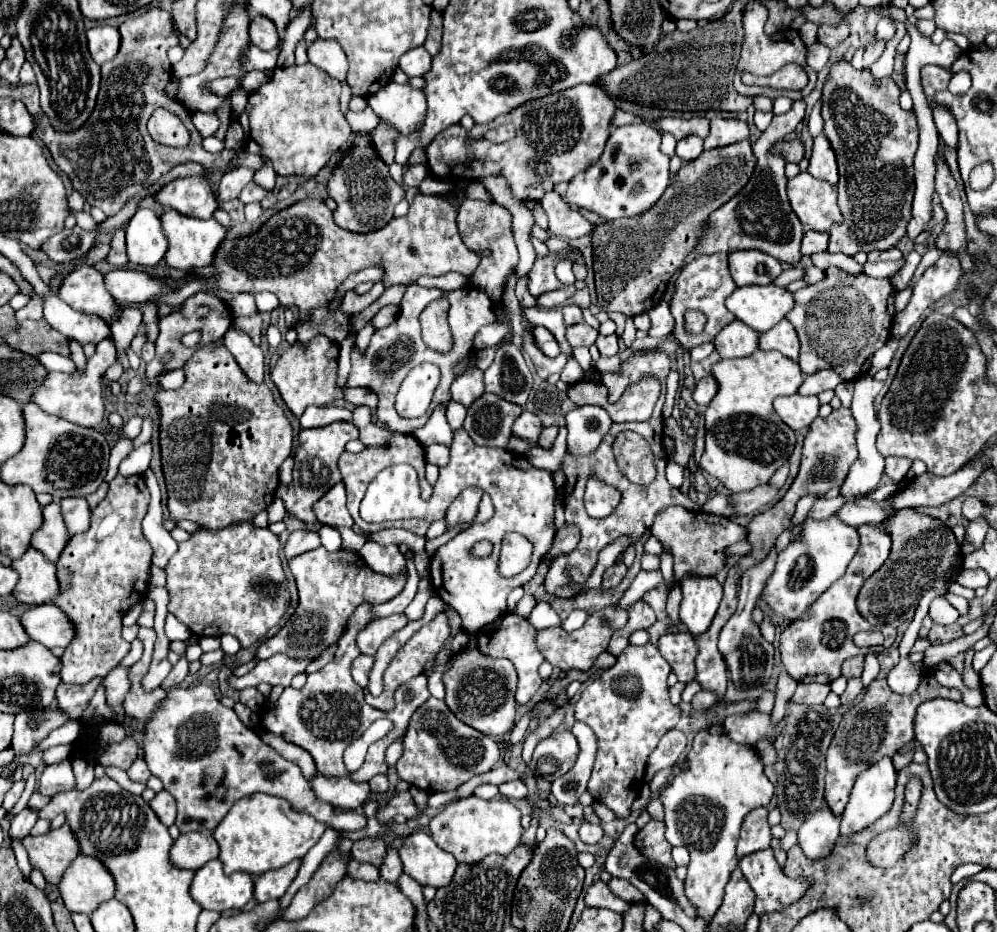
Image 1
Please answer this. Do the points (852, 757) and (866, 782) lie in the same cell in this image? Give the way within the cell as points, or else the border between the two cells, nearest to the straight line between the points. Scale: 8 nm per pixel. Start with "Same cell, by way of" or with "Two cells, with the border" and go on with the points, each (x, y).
Two cells, with the border (840, 816), (849, 802), (849, 797), (857, 777), (867, 767), (874, 765), (879, 759), (882, 759), (882, 756), (892, 758)

